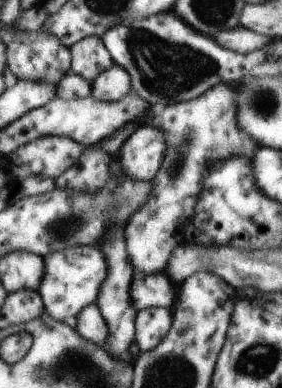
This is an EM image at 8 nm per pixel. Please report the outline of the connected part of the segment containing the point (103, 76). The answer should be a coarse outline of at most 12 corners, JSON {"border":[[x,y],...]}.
{"border":[[118,65],[90,83],[90,96],[103,103],[131,91],[128,73]]}

